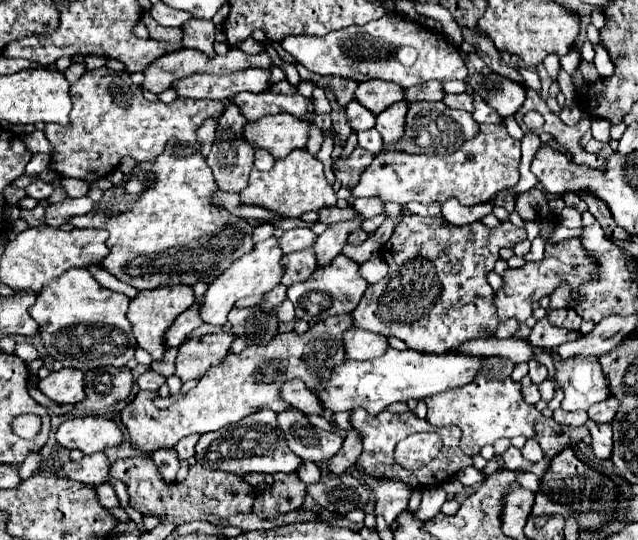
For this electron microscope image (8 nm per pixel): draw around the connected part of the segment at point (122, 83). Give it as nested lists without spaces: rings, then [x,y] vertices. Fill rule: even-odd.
[[[98,69],[86,71],[70,87],[72,97],[72,125],[58,127],[46,125],[46,137],[54,147],[50,167],[60,177],[76,177],[84,181],[96,181],[114,171],[122,157],[132,157],[136,161],[156,159],[170,139],[178,139],[184,151],[200,149],[196,139],[196,129],[204,119],[216,117],[224,101],[210,99],[184,99],[178,97],[174,103],[166,105],[162,101],[150,103],[140,91],[134,91],[128,81],[128,73],[108,73],[100,75]]]

